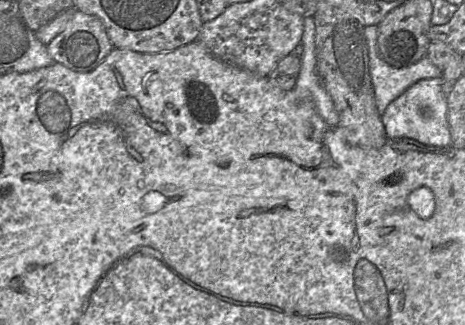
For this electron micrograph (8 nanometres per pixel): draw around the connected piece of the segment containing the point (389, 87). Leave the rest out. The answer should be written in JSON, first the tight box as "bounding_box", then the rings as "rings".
{"bounding_box":[364,25,443,115],"rings":[[[377,25],[365,26],[364,36],[368,48],[369,69],[376,106],[380,115],[394,99],[414,83],[423,79],[438,78],[443,74],[442,70],[434,65],[427,56],[405,67],[389,65],[379,55]]]}

